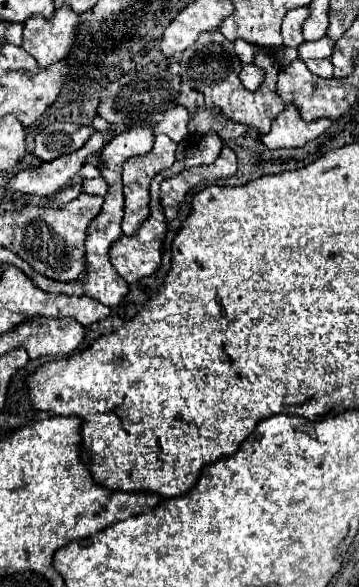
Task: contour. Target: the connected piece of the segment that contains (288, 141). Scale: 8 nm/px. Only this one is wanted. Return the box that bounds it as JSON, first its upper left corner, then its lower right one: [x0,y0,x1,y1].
[260,107,330,149]

